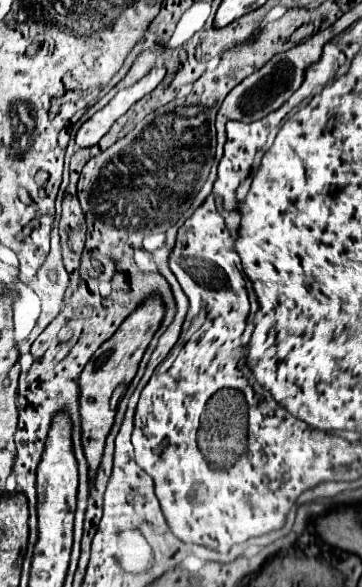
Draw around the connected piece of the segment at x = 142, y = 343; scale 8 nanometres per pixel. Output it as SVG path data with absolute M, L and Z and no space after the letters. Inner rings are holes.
M158 298L146 300L136 312L132 312L120 324L116 334L112 338L108 338L94 352L94 356L88 360L88 364L84 366L84 370L80 374L80 382L78 382L78 386L80 386L80 426L82 426L82 448L84 448L84 456L88 462L90 486L94 486L94 478L100 468L100 460L102 460L102 452L104 452L104 442L114 424L114 416L116 416L116 408L110 406L110 398L118 386L128 386L130 380L134 378L138 364L162 322L162 316L164 316L162 302Z

